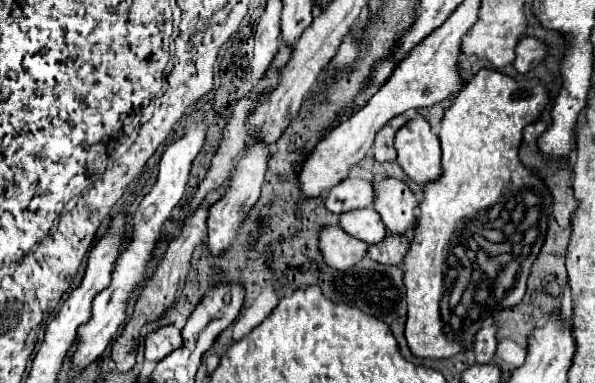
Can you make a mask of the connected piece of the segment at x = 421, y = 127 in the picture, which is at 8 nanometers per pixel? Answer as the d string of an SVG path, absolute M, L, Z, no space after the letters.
M423 117L411 119L397 131L395 137L397 163L405 175L417 185L425 187L433 179L441 179L441 147L439 137L431 131Z

